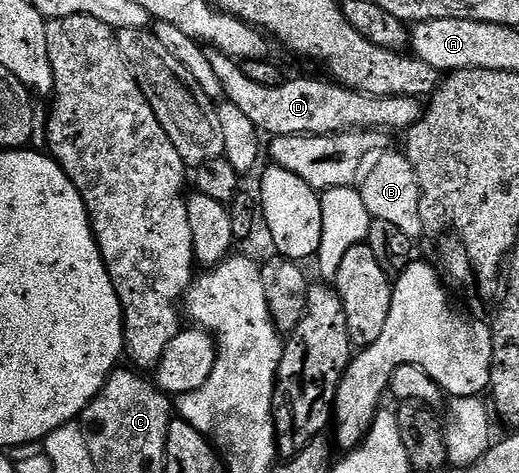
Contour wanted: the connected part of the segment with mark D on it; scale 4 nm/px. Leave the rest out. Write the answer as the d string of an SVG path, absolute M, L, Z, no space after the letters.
M214 50L209 53L213 73L223 86L224 97L229 103L240 110L240 114L247 118L258 127L259 133L267 137L276 136L336 136L339 132L353 132L355 130L379 130L387 128L390 132L405 133L418 123L424 111L423 105L417 100L407 96L393 96L392 98L379 98L378 96L365 96L362 92L354 92L351 88L343 88L337 82L326 80L287 80L274 85L261 84L244 76L239 61L225 56L223 52Z

